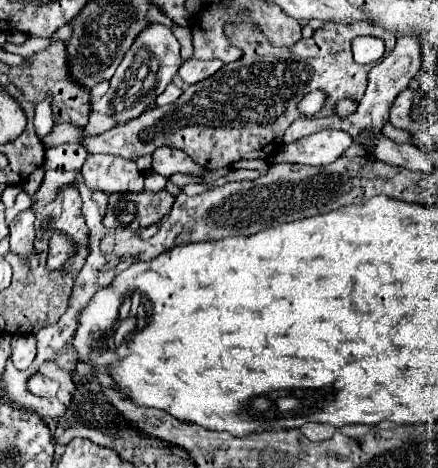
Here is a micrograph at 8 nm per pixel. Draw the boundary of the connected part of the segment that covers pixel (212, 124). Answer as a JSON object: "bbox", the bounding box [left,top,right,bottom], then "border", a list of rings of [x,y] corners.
{"bbox":[82,22,396,170],"border":[[[328,22],[328,24],[324,24],[324,30],[318,30],[310,40],[302,38],[296,46],[290,46],[290,48],[276,48],[276,46],[270,46],[268,42],[258,44],[258,30],[256,28],[228,26],[230,42],[244,50],[244,56],[240,60],[236,60],[234,64],[222,66],[214,76],[210,76],[206,80],[188,86],[184,90],[184,94],[174,104],[152,108],[152,110],[144,112],[140,118],[134,118],[132,122],[114,126],[112,130],[108,130],[100,136],[86,138],[82,144],[86,146],[86,150],[90,154],[114,154],[114,156],[122,156],[126,160],[136,160],[144,154],[152,154],[160,146],[170,146],[170,148],[178,148],[178,150],[186,152],[198,166],[204,166],[208,170],[226,168],[228,164],[242,160],[242,158],[262,158],[262,160],[270,158],[282,146],[282,136],[284,136],[286,128],[296,118],[302,118],[302,114],[298,112],[298,102],[308,92],[322,90],[326,94],[324,108],[316,114],[316,118],[334,114],[332,106],[336,100],[342,100],[342,98],[352,98],[354,102],[362,100],[364,82],[366,82],[368,70],[374,64],[362,66],[362,64],[356,64],[352,58],[352,40],[361,35],[382,38],[384,46],[386,46],[384,54],[390,54],[394,50],[396,38],[392,38],[392,34],[384,34],[384,30],[380,30],[380,26],[364,26],[364,22],[360,22],[360,26],[344,26],[344,24]]]}

